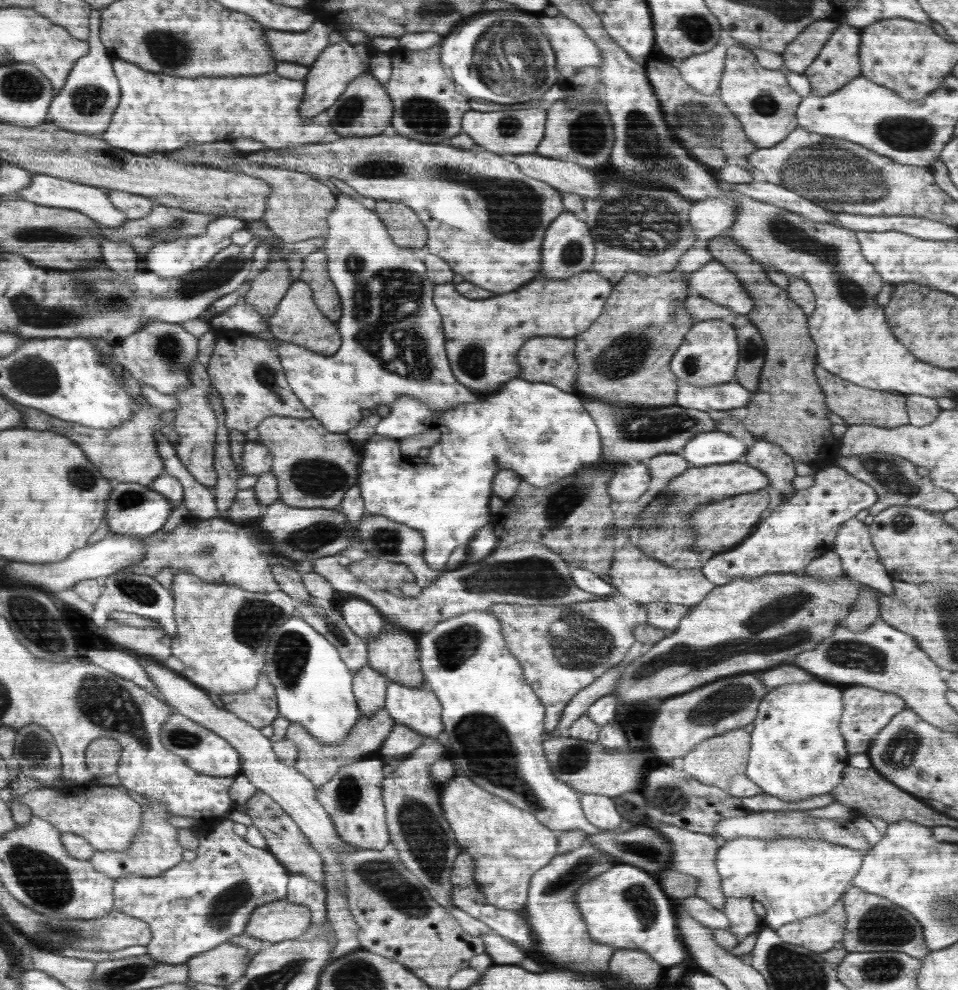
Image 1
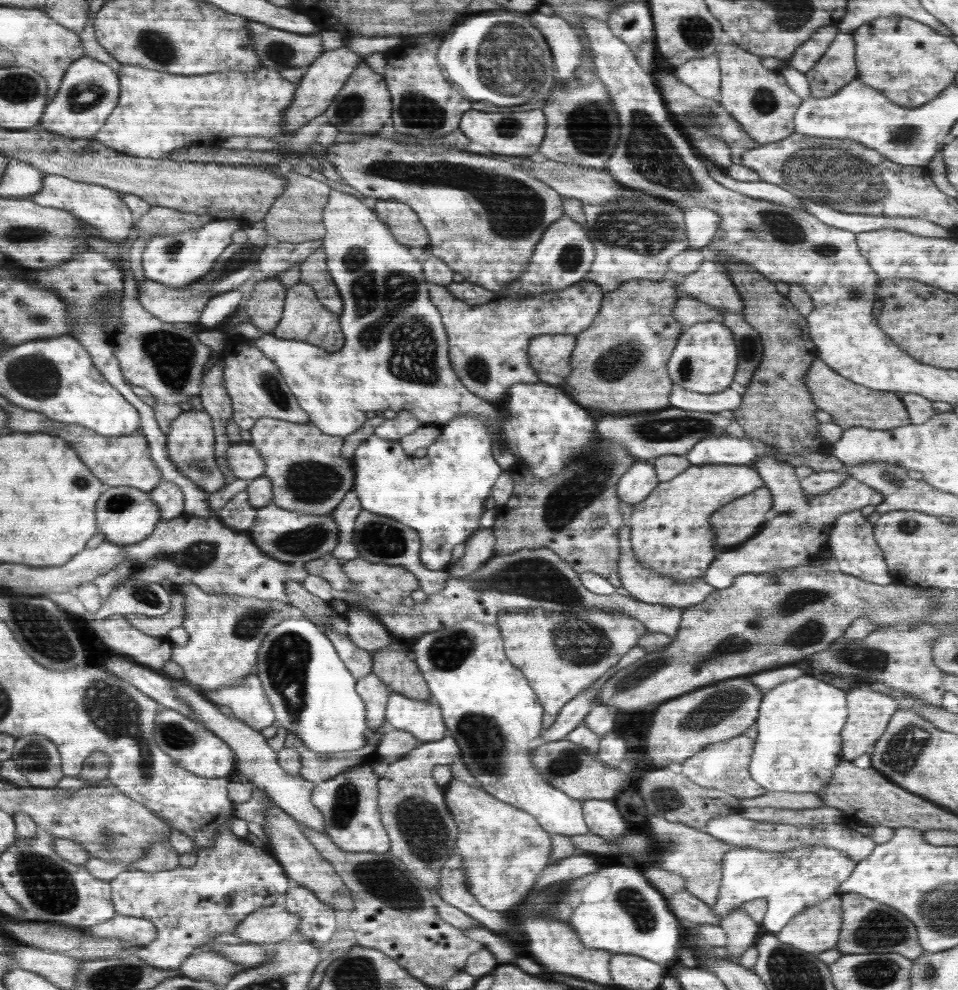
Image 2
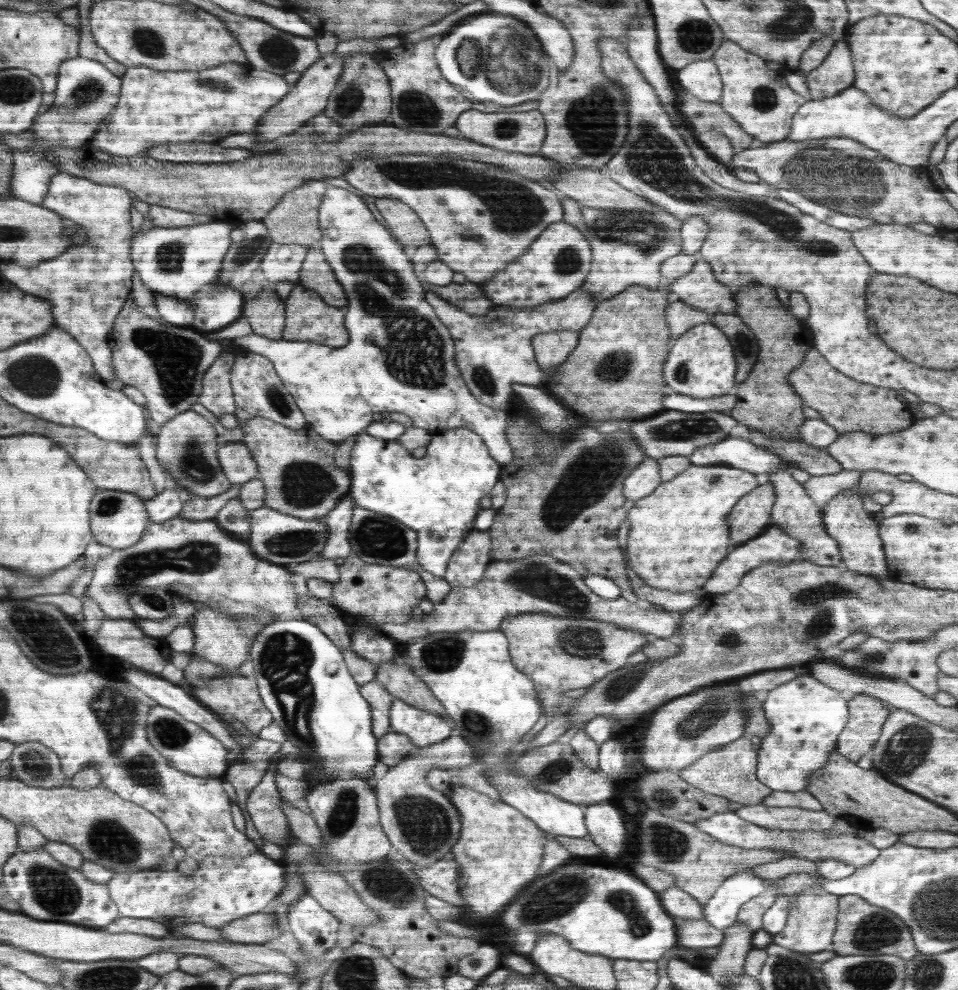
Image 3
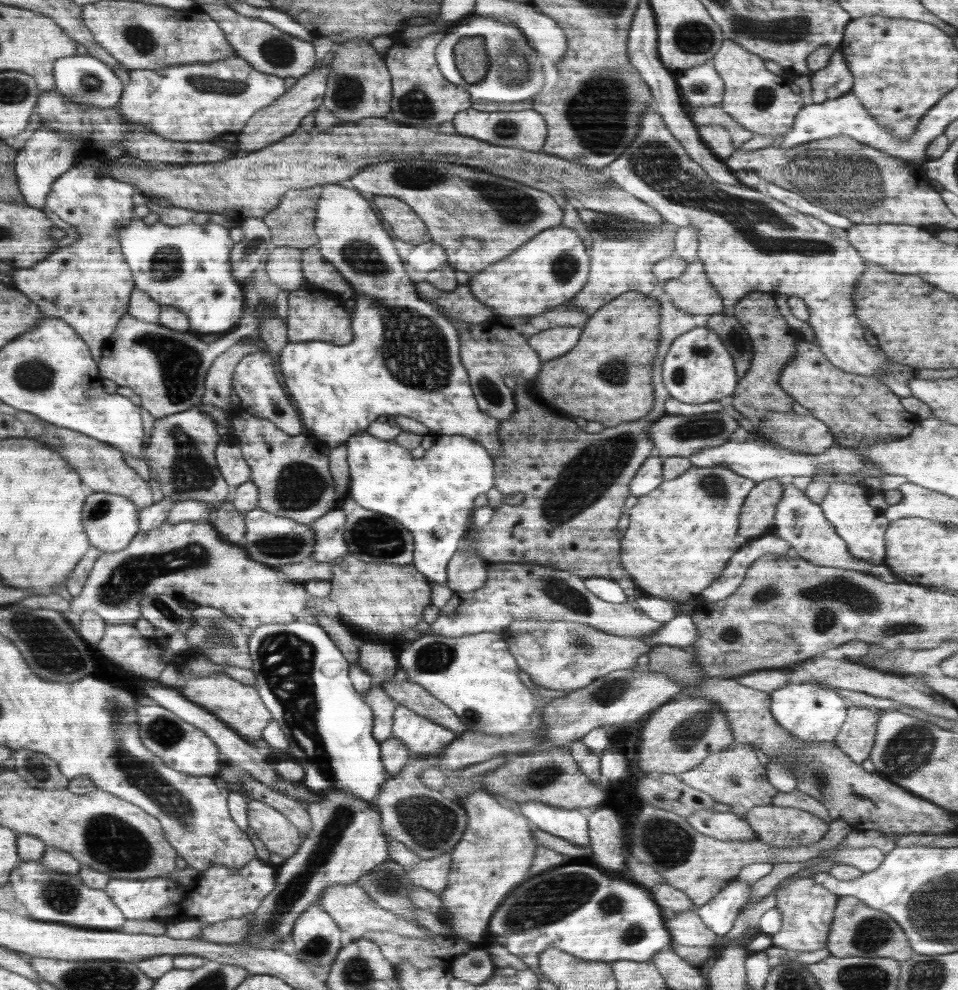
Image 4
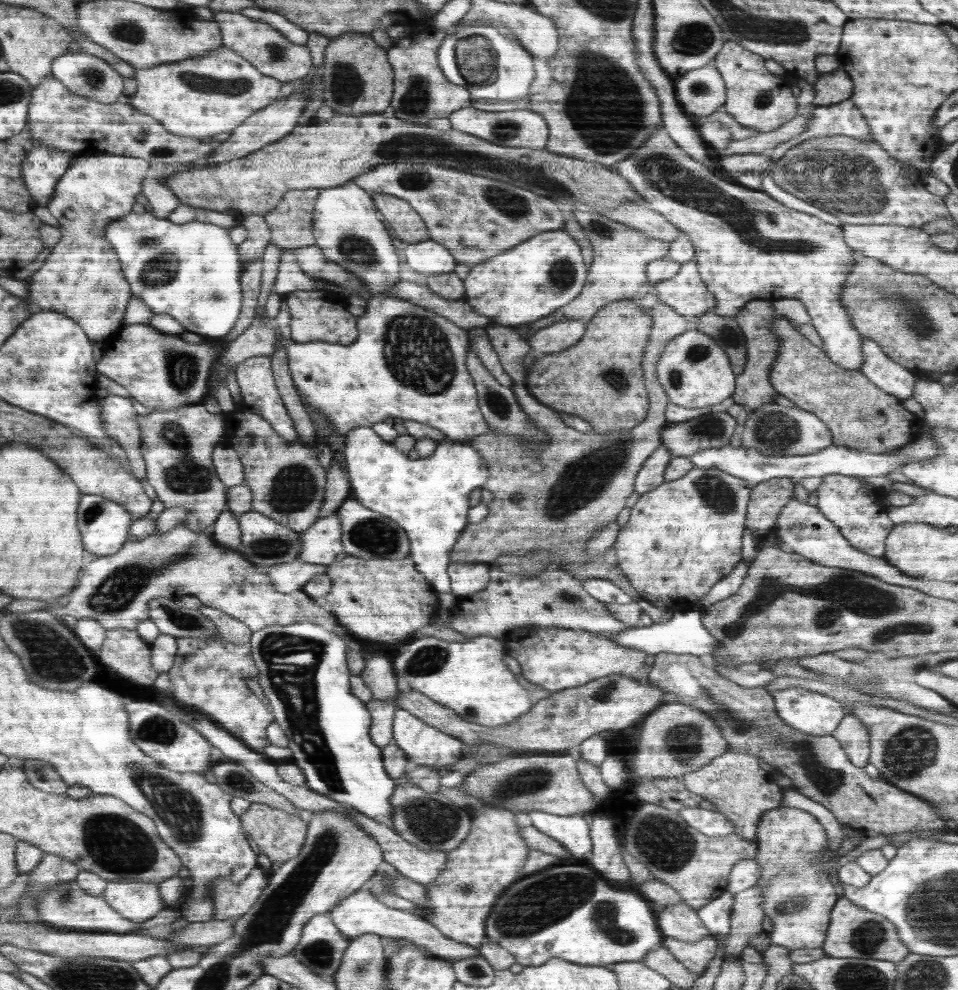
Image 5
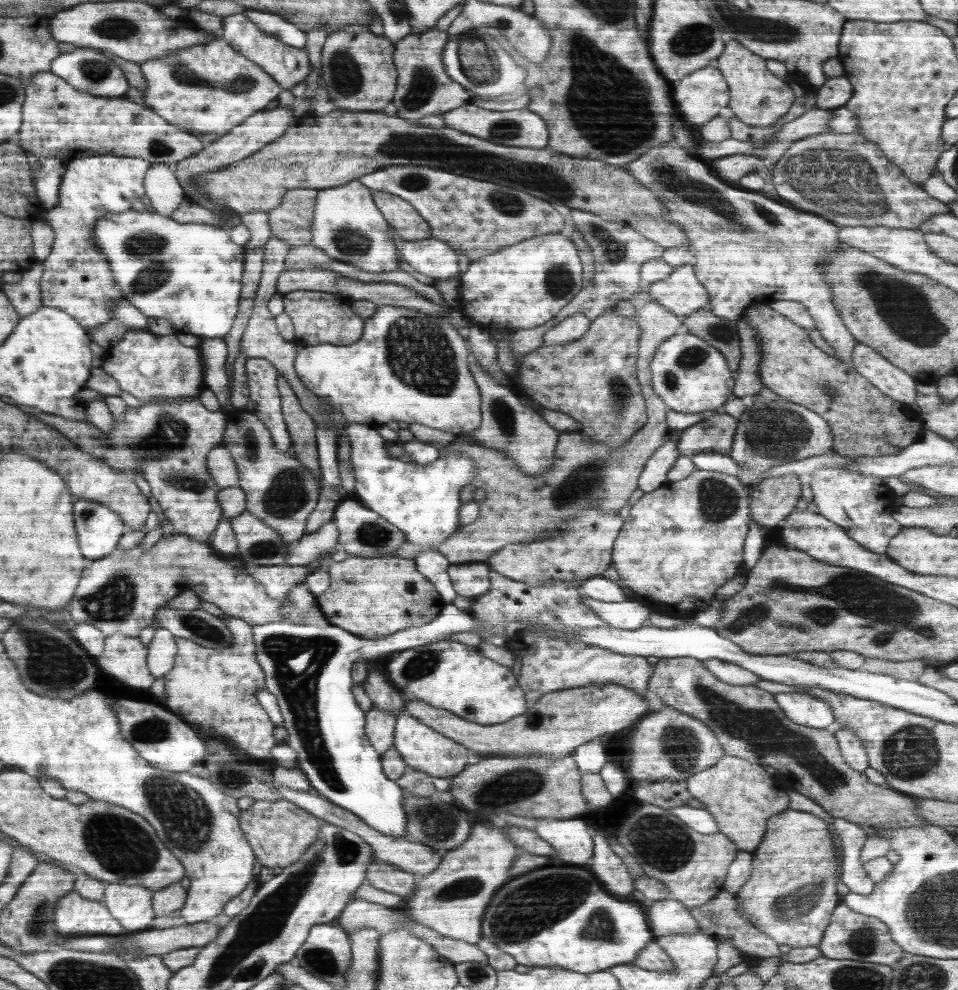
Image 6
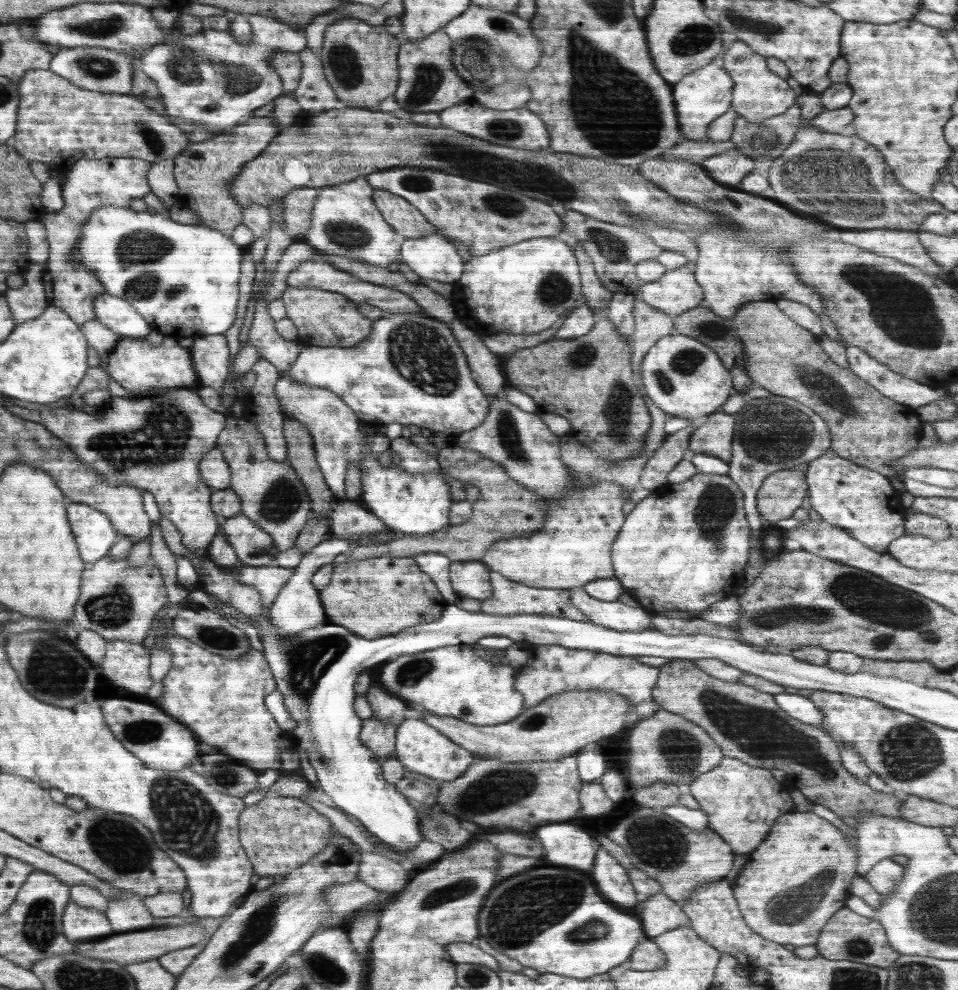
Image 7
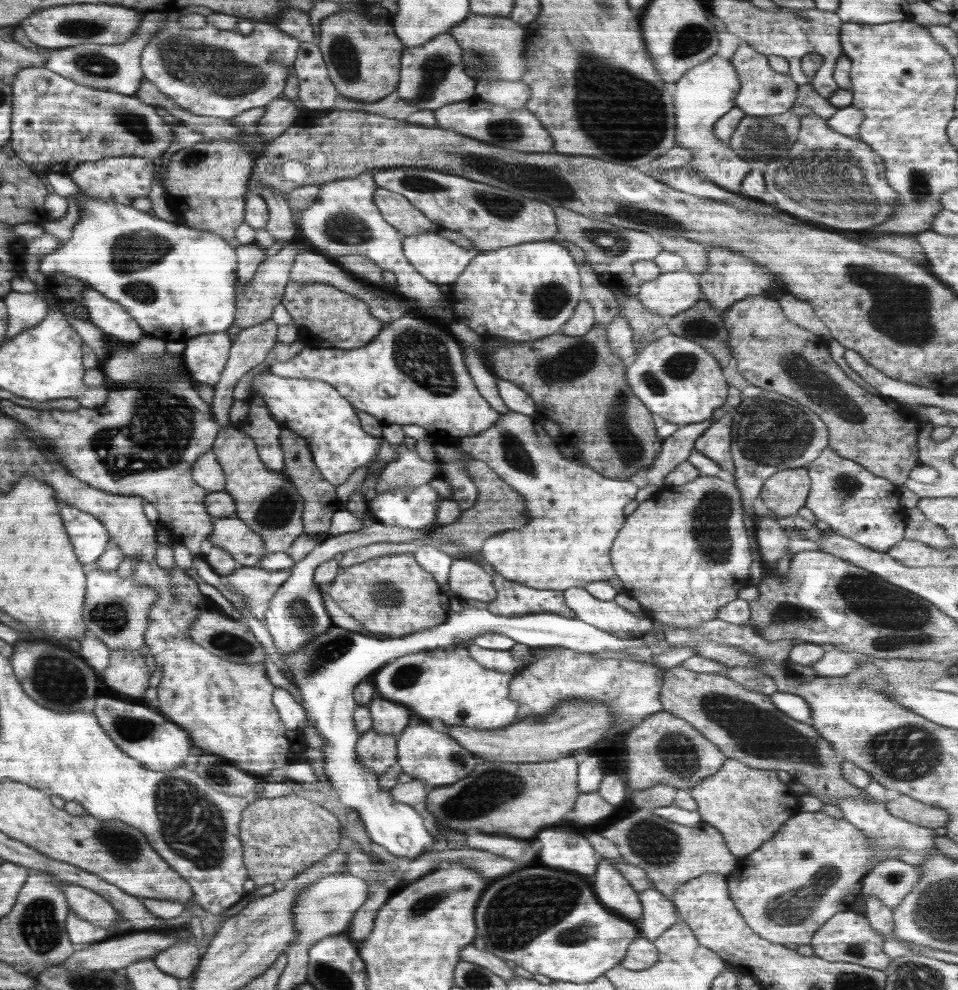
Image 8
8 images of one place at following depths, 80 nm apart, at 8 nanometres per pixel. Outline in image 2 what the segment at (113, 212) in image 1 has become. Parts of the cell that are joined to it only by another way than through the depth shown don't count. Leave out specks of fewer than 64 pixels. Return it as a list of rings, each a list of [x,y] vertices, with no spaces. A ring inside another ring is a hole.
[[[47,174],[43,178],[43,188],[40,192],[29,196],[32,202],[40,206],[67,210],[76,215],[85,223],[100,230],[100,237],[105,241],[112,241],[122,246],[123,240],[128,236],[132,224],[132,212],[123,203],[122,192],[112,190],[111,187],[100,186],[96,183],[76,182],[64,175]]]

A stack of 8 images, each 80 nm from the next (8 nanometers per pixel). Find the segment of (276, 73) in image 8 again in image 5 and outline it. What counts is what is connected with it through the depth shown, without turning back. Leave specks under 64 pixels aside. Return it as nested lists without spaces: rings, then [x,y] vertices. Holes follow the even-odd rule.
[[[248,7],[240,12],[252,20],[269,24],[278,32],[281,32],[288,40],[291,40],[292,44],[305,45],[305,42],[309,39],[309,32],[307,30],[304,30],[296,23],[290,22],[283,14],[258,7]],[[225,47],[204,56],[178,62],[164,62],[150,68],[136,69],[137,88],[128,96],[130,106],[139,112],[160,118],[172,134],[190,138],[218,137],[238,129],[250,114],[262,110],[280,97],[279,80],[267,77],[255,66]]]

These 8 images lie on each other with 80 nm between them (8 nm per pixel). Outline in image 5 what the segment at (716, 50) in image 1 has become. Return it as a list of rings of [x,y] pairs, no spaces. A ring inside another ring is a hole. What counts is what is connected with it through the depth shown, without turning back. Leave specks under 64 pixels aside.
[[[713,61],[673,81],[682,109],[698,118],[707,117],[726,102],[725,82]]]

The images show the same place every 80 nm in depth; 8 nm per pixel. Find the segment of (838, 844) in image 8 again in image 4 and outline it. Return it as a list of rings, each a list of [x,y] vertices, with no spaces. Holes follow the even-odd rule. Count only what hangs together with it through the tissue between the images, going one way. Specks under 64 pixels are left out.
[[[756,806],[745,812],[745,819],[760,840],[777,849],[788,846],[788,842],[796,845],[818,842],[829,826],[813,813],[790,806]],[[790,878],[782,889],[777,890],[775,908],[780,910],[783,921],[781,929],[772,935],[772,945],[785,948],[790,953],[820,950],[827,946],[839,896],[832,894],[812,878]]]

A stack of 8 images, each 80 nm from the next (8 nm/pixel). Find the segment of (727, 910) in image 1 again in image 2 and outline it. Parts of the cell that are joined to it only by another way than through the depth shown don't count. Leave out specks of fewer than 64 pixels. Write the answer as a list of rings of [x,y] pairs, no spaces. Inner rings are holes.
[[[740,907],[733,908],[732,912],[721,920],[719,926],[725,930],[727,936],[725,947],[730,952],[728,958],[724,959],[739,963],[740,955],[755,944],[759,926]]]

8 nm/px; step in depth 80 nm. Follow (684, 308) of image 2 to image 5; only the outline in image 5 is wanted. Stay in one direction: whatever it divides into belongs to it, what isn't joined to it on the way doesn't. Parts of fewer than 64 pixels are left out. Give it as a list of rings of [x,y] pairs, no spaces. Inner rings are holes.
[[[660,303],[647,311],[652,320],[652,329],[641,362],[649,398],[647,415],[633,429],[602,434],[574,430],[563,422],[557,411],[529,394],[525,387],[528,372],[523,367],[522,359],[533,350],[516,328],[494,322],[484,327],[502,368],[512,379],[511,390],[520,408],[531,418],[537,430],[547,432],[549,441],[541,453],[533,455],[520,439],[496,431],[465,440],[485,460],[489,475],[483,488],[490,490],[494,499],[488,504],[489,513],[484,521],[467,524],[458,535],[450,553],[452,561],[493,564],[500,556],[524,556],[529,551],[549,550],[553,556],[561,557],[563,571],[581,581],[592,578],[612,581],[634,601],[638,600],[636,589],[617,565],[614,545],[601,557],[587,559],[583,552],[587,540],[598,529],[604,529],[616,521],[619,512],[626,506],[626,498],[635,491],[633,484],[638,471],[661,445],[661,430],[667,423],[665,410],[669,400],[660,388],[660,382],[657,382],[656,365],[670,340],[696,327],[696,316],[677,314],[666,303]],[[513,494],[522,496],[518,503],[513,503]]]

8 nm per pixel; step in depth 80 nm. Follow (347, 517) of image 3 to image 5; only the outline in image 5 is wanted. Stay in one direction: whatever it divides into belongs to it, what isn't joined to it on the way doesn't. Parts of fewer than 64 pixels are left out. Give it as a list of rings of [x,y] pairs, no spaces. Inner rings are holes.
[[[336,513],[316,519],[301,536],[300,554],[297,560],[310,564],[329,565],[343,551],[342,528]]]

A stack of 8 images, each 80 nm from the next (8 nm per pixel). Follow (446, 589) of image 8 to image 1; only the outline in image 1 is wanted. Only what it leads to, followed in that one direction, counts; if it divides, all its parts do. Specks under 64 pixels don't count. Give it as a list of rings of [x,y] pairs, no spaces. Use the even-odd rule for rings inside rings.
[[[512,379],[490,396],[481,394],[477,401],[456,405],[436,416],[426,403],[408,396],[400,396],[390,406],[387,417],[380,419],[375,433],[360,448],[361,463],[357,485],[365,512],[384,516],[409,526],[422,533],[423,557],[426,564],[435,570],[445,570],[452,550],[468,545],[480,528],[489,522],[489,500],[493,495],[494,475],[501,470],[513,470],[522,481],[532,486],[546,488],[577,470],[601,462],[601,438],[590,418],[582,408],[580,397],[566,393],[556,386],[544,382],[527,382]],[[436,428],[441,432],[440,440],[428,450],[428,456],[405,456],[401,453],[398,439],[420,434]]]

